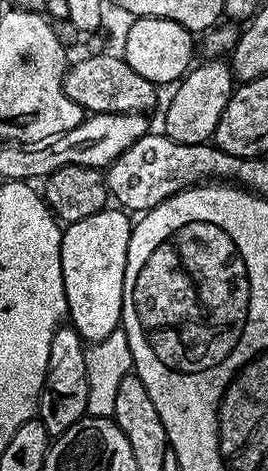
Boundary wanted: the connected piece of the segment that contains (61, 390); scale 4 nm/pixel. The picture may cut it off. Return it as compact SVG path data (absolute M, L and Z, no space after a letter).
M61 325L53 333L53 341L49 345L47 376L43 382L43 394L39 397L37 418L43 422L45 429L52 437L64 435L75 422L88 414L88 397L85 340L80 337L74 327Z

